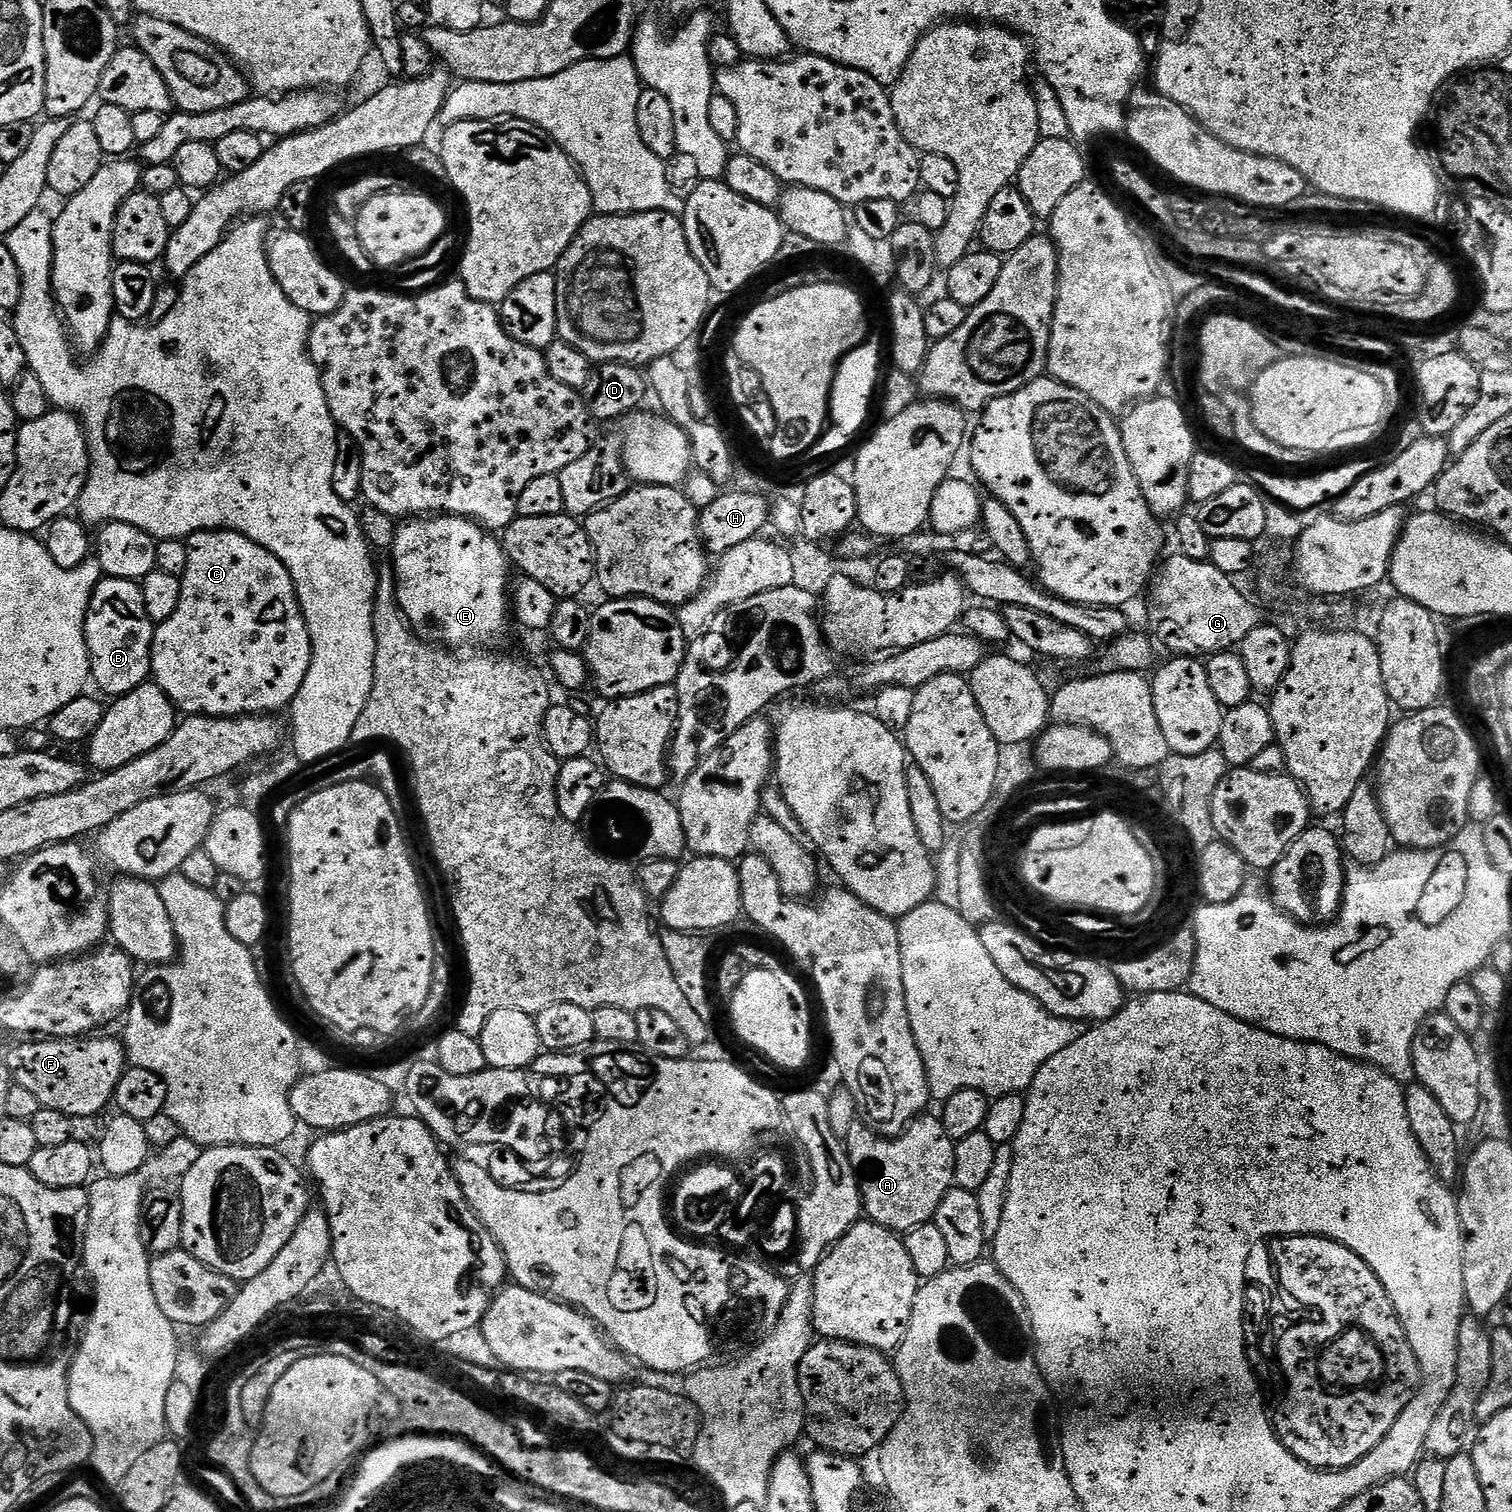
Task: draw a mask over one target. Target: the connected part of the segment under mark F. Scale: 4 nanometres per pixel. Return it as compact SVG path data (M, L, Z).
M104 1036L101 1040L96 1038L77 1038L75 1040L50 1040L36 1038L31 1042L20 1042L16 1049L6 1057L8 1074L12 1083L24 1087L38 1097L41 1108L62 1110L67 1116L88 1115L99 1117L100 1111L107 1104L113 1103L116 1087L126 1071L126 1053L124 1045L119 1039L111 1040Z

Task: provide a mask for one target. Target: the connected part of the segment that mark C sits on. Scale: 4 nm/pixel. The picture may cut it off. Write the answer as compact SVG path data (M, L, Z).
M223 530L199 532L189 536L186 543L188 546L186 574L180 577L182 598L178 598L178 610L174 610L174 614L170 614L166 622L155 625L152 634L151 679L171 698L177 709L188 716L254 716L276 714L279 713L279 708L287 709L298 694L298 690L302 690L302 682L306 682L306 670L310 670L312 661L312 643L300 603L296 597L294 582L286 566L282 566L282 562L278 562L278 558L270 554L270 550L262 550L258 542L250 542L250 538L237 532Z

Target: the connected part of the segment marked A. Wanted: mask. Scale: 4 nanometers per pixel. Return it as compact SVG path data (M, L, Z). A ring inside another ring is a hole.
M928 1115L917 1116L899 1136L891 1138L880 1135L863 1122L854 1122L850 1126L847 1138L843 1140L845 1148L848 1149L852 1169L860 1179L860 1196L864 1199L863 1215L878 1226L889 1228L897 1234L933 1223L942 1198L946 1198L946 1194L956 1182L954 1178L956 1141L950 1138L950 1134L946 1134L939 1115Z

